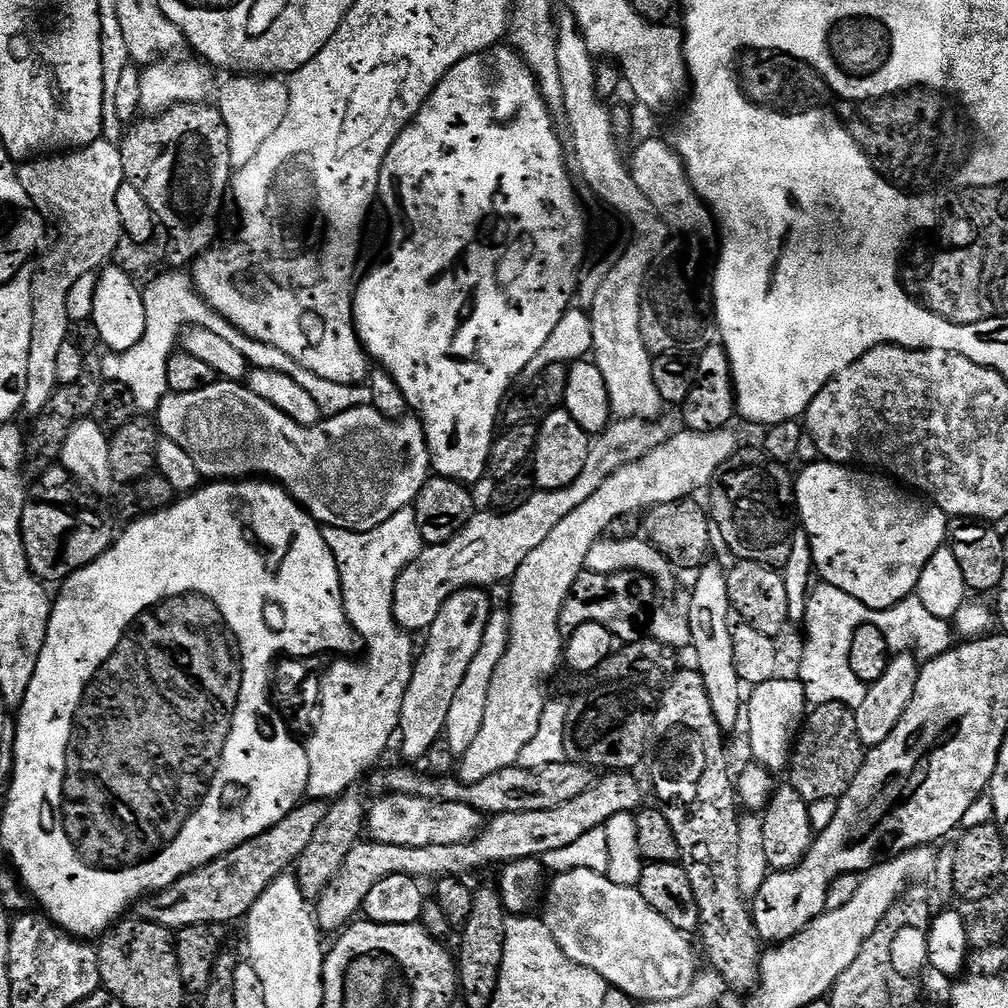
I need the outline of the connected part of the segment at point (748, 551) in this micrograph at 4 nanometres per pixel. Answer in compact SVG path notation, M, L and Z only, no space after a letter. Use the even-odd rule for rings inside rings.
M737 450L716 471L716 477L706 492L706 508L719 539L720 536L724 539L725 546L733 552L736 560L753 560L767 568L783 570L792 550L794 516L789 511L789 501L793 499L794 492L789 487L790 480L787 480L789 469L783 463L765 463L752 464L744 450Z

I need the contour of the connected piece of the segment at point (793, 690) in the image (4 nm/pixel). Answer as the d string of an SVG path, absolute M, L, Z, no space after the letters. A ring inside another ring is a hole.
M799 679L794 681L767 680L755 685L751 689L752 697L746 700L746 724L748 720L748 748L752 751L751 759L760 764L767 772L773 774L783 773L787 769L791 758L792 749L797 736L800 735L801 727L806 719L806 713L810 705L804 687Z

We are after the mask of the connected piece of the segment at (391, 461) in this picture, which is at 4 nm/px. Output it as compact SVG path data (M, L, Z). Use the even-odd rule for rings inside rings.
M217 379L214 386L206 386L206 390L194 394L171 393L162 398L154 420L163 439L178 442L178 446L190 454L201 477L212 482L263 478L279 484L314 517L317 524L347 532L369 532L398 514L398 510L415 505L417 494L432 472L432 456L428 453L424 428L415 415L391 420L377 408L369 406L359 409L358 415L343 412L321 419L319 424L302 426L235 380Z

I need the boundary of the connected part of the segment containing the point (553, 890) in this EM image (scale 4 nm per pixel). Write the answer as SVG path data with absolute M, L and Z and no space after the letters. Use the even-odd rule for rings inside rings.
M570 870L551 877L542 896L543 908L543 922L562 954L578 966L594 970L631 1000L662 1003L682 998L690 990L698 973L696 952L688 941L691 939L670 926L642 898L639 887L618 886L607 874L594 870Z

